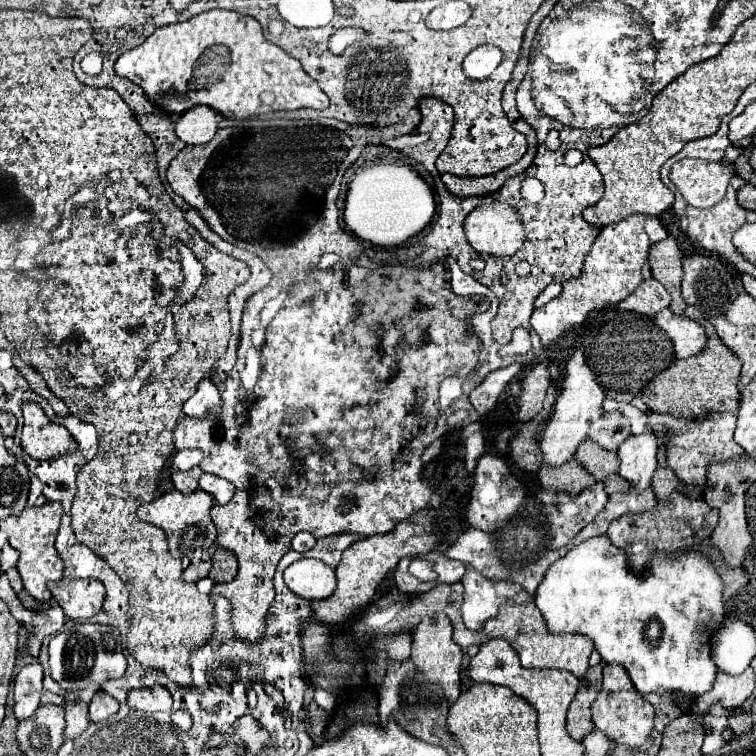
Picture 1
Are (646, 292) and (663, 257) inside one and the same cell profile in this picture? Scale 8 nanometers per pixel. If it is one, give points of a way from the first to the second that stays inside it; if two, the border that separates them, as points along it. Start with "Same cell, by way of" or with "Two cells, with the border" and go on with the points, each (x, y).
Two cells, with the border (653, 277), (657, 281), (659, 281), (661, 285), (664, 285), (665, 289), (667, 289), (667, 291), (670, 293), (671, 302), (668, 308)

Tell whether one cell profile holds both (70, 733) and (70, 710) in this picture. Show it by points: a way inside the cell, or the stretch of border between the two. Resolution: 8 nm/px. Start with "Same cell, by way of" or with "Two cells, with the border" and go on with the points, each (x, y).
Same cell, by way of (72, 722)

